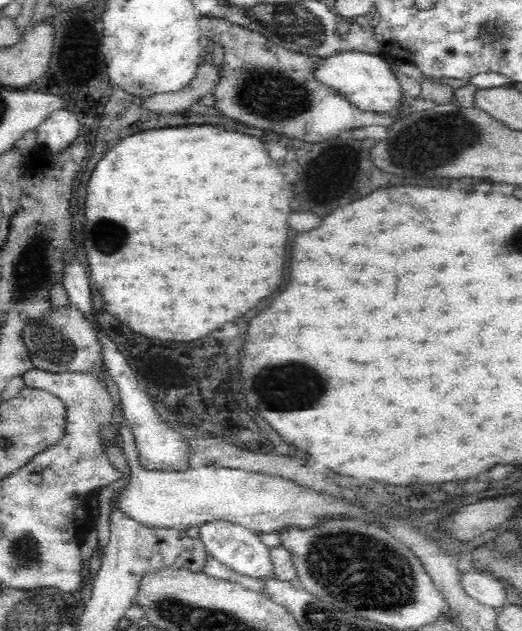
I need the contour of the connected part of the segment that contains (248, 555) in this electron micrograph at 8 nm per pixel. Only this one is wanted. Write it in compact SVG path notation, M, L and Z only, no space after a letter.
M227 521L205 523L198 528L200 528L199 539L206 547L207 553L216 558L220 564L224 564L226 568L230 568L232 572L263 582L268 582L270 579L280 581L272 564L271 548L264 545L260 537L254 532L247 530L244 526Z

